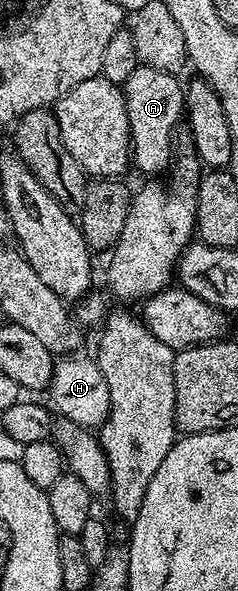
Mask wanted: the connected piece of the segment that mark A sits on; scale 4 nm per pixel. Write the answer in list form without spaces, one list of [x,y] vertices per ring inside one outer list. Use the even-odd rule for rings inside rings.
[[[140,66],[124,86],[130,127],[130,155],[135,169],[165,173],[171,167],[172,153],[175,151],[174,127],[178,119],[181,121],[184,116],[184,84],[178,79],[175,73]]]

